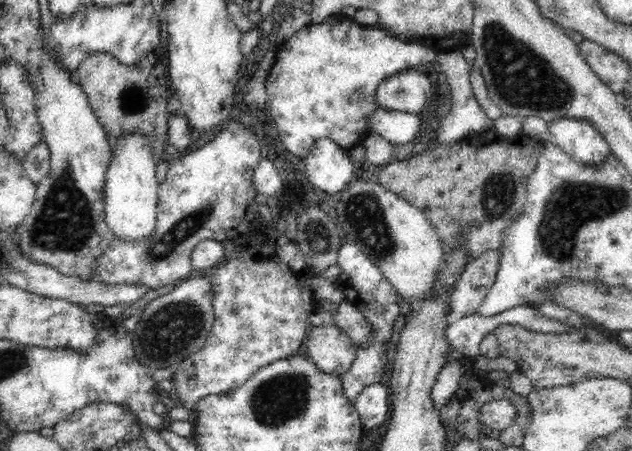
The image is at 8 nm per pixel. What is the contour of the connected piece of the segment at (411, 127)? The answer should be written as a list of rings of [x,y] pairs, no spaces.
[[[377,108],[367,118],[367,129],[369,134],[377,133],[399,148],[419,136],[421,120],[418,114]]]

